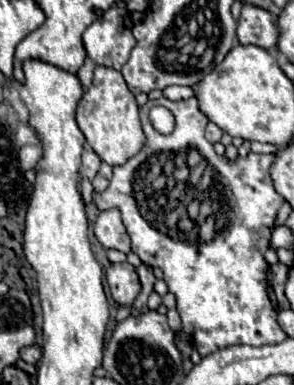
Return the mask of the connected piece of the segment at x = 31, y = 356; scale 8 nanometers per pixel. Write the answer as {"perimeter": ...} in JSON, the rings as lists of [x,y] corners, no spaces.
{"perimeter":[[[33,344],[33,346],[25,346],[23,350],[21,350],[21,360],[25,360],[27,364],[37,364],[39,362],[39,358],[41,358],[41,348],[37,346],[37,344]]]}

